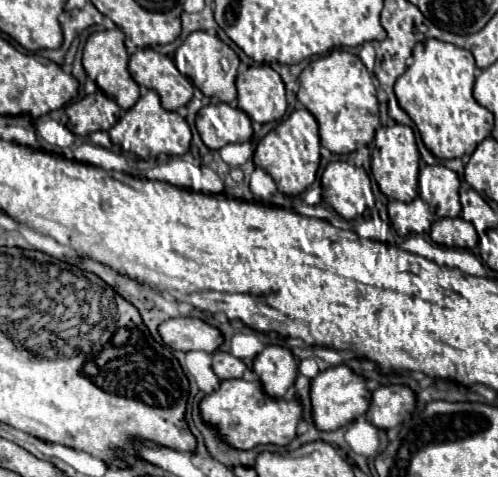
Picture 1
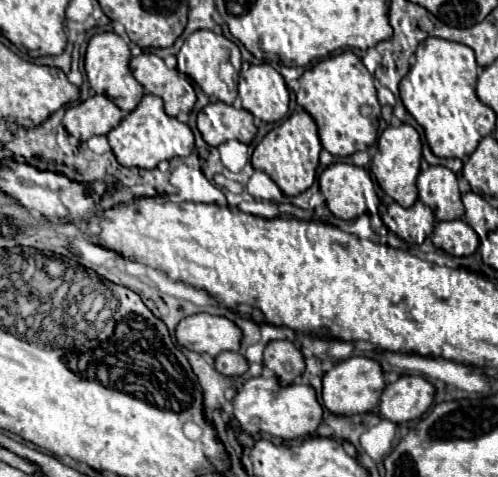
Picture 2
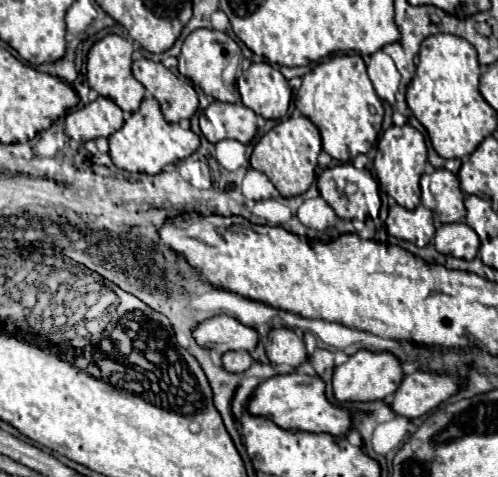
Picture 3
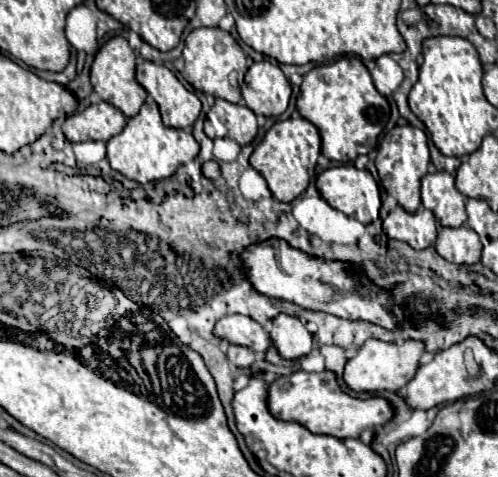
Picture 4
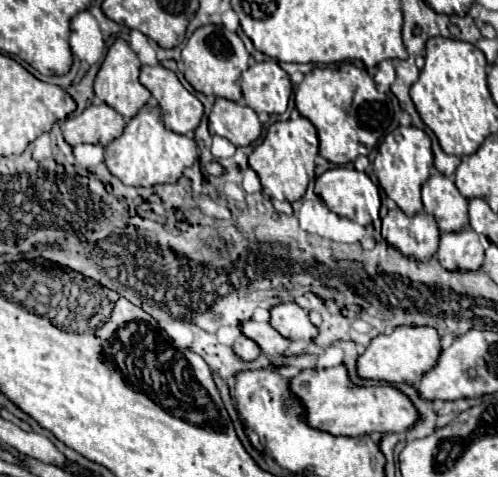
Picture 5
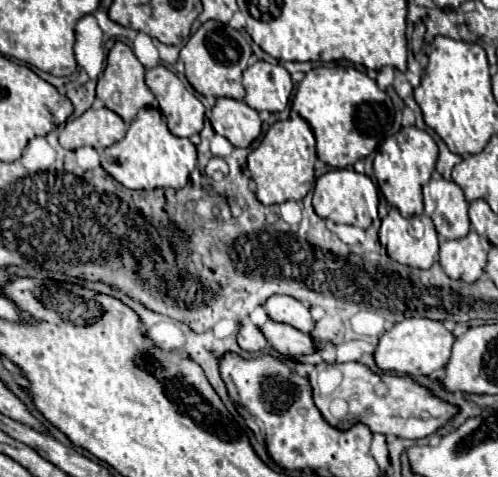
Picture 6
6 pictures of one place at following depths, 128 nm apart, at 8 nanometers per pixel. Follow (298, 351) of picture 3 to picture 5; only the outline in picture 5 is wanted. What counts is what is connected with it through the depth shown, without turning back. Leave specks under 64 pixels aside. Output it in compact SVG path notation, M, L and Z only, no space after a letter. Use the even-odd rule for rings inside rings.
M284 302L270 310L270 324L290 340L312 340L318 334L318 328L310 322L308 312L302 310L296 302Z

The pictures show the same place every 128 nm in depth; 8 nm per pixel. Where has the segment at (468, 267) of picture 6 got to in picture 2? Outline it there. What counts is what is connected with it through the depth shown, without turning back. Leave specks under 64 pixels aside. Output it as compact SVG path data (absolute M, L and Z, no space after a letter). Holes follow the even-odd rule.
M464 220L438 222L432 234L432 242L436 248L452 256L472 256L480 244L474 228Z

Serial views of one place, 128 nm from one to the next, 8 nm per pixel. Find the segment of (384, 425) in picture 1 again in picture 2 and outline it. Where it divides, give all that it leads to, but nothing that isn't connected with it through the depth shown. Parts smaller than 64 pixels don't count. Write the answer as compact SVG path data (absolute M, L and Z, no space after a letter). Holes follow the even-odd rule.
M412 374L386 386L378 414L396 424L420 418L434 402L436 388L424 376Z

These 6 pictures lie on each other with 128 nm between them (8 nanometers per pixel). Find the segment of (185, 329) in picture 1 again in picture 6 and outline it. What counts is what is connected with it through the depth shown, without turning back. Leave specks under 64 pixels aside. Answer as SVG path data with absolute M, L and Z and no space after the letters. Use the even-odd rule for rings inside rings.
M268 320L264 326L260 326L260 330L282 356L314 354L318 350L318 342L310 334L304 334L284 322Z

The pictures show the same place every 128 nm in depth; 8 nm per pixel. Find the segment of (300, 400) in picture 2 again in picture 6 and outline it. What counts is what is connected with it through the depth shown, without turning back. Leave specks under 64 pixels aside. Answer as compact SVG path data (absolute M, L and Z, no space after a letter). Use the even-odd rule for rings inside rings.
M346 362L336 364L336 368L344 374L342 384L332 394L318 394L318 388L314 390L314 402L328 424L340 430L348 430L352 424L362 422L372 432L378 434L394 434L400 438L426 438L440 430L446 422L450 422L458 414L458 406L440 400L430 388L414 382L410 376L394 376L394 374L376 374L368 366L360 362ZM344 400L346 412L342 416L334 416L332 402Z

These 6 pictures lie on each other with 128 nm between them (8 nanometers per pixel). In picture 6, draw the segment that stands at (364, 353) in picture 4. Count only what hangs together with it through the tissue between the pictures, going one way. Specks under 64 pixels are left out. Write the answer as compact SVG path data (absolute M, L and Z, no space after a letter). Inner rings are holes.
M408 318L398 322L392 330L388 330L380 338L374 358L382 370L392 370L398 374L414 376L414 378L430 376L448 364L452 344L454 344L454 334L446 330L442 322L430 320L430 318Z

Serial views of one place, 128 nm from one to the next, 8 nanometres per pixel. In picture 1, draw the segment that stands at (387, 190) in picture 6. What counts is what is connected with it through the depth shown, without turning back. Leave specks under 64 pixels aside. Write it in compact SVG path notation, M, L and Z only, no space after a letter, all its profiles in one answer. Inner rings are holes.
M394 124L394 126L382 126L376 130L376 148L372 152L372 176L378 182L380 190L394 200L414 200L418 198L418 162L420 154L416 148L416 138L410 126Z

